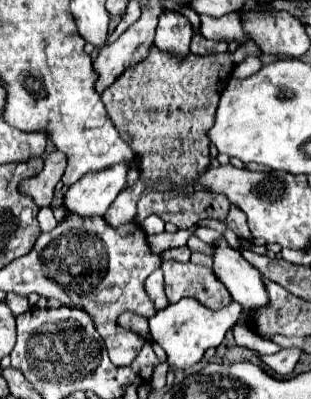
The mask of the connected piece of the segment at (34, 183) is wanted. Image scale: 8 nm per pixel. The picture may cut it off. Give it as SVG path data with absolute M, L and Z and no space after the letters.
M59 151L49 153L43 161L41 171L19 183L19 193L31 197L33 203L39 205L39 207L49 205L51 197L53 197L53 191L55 191L55 185L61 181L63 165L65 165L63 153L59 153Z

